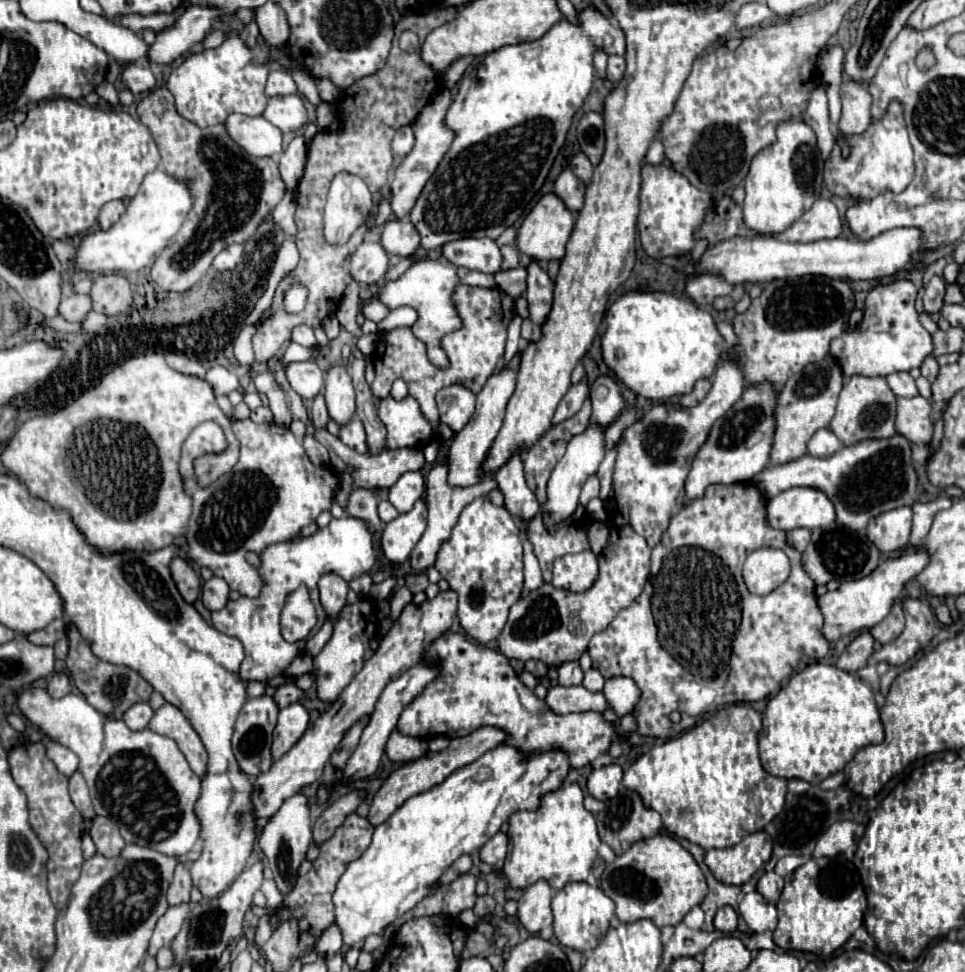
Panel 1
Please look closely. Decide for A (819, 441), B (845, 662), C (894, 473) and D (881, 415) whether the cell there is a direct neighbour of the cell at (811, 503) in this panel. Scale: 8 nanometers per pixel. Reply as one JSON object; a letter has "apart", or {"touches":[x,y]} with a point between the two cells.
{"A":"apart","B":"apart","C":{"touches":[812,488]},"D":"apart"}

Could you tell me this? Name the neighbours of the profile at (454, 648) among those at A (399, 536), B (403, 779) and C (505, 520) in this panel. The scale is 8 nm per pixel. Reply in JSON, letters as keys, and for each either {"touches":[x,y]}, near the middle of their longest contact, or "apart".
{"A":"apart","B":{"touches":[483,726]},"C":{"touches":[482,643]}}

